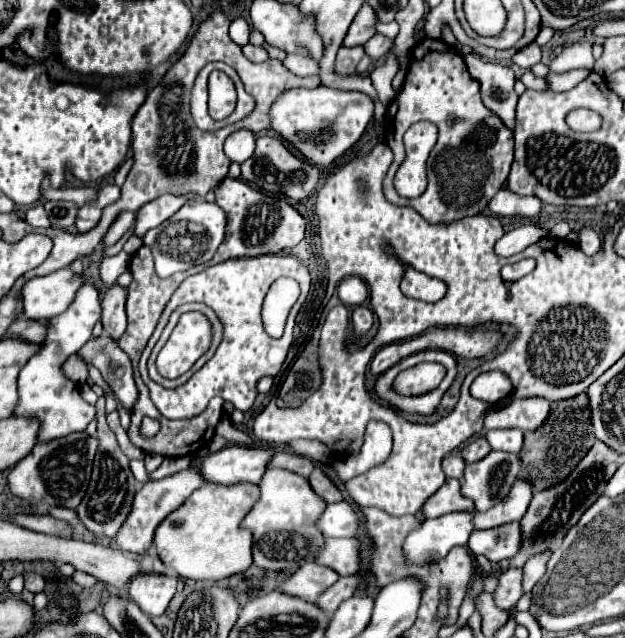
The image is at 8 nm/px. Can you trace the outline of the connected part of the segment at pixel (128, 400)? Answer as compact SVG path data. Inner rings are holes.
M100 336L90 340L78 354L84 362L90 362L100 370L112 392L118 394L118 400L122 400L120 406L132 412L138 398L138 388L132 378L130 358L120 350L120 346L112 338Z

